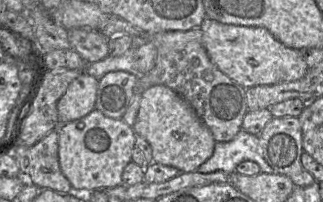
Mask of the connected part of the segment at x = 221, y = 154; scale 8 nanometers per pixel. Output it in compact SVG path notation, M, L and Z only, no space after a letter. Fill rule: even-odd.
M241 130L231 141L216 142L212 156L197 171L202 174L215 171L233 174L237 173L237 166L244 161L256 162L262 173L275 173L261 154L258 136L244 130Z

